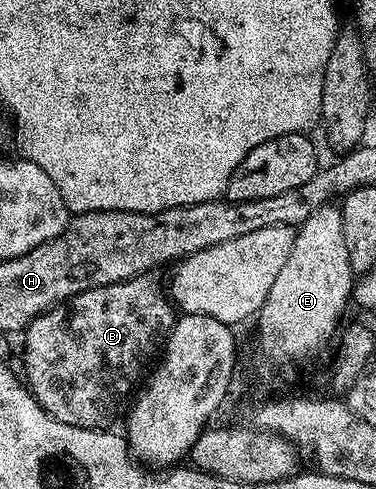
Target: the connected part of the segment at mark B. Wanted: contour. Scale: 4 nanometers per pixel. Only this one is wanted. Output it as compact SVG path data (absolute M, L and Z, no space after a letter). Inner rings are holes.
M151 273L134 275L124 283L83 291L71 296L69 305L53 306L27 326L22 336L22 374L45 413L81 429L97 431L110 424L107 422L118 413L123 398L132 394L131 386L140 382L139 374L160 354L175 325L173 303L155 277Z

